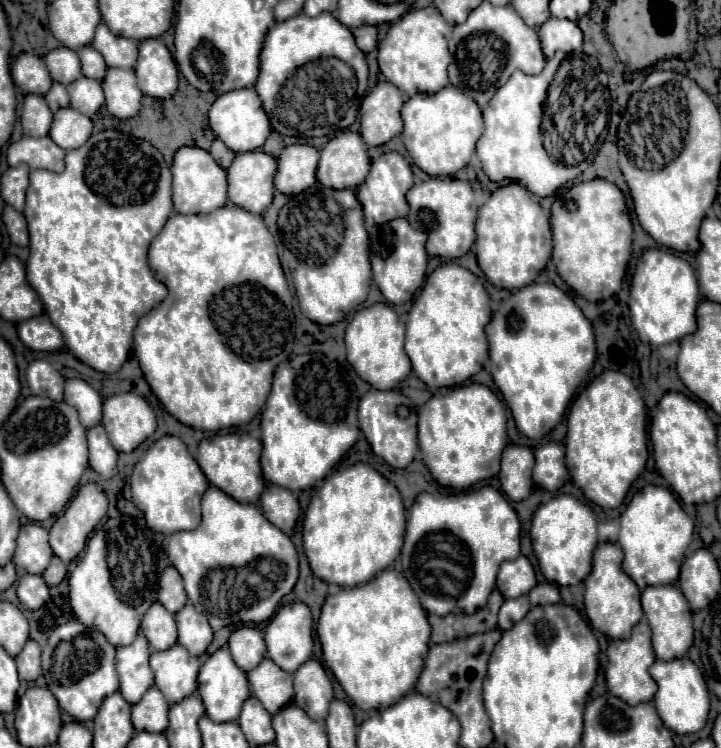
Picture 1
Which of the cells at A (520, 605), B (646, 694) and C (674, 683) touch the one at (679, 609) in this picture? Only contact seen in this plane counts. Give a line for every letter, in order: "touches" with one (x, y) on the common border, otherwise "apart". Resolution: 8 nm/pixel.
A: apart
B: touches (651, 637)
C: touches (670, 659)

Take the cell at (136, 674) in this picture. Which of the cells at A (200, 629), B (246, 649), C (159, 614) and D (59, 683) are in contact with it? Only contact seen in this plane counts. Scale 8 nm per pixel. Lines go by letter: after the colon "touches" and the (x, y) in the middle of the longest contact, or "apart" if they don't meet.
A: apart
B: apart
C: touches (146, 639)
D: touches (116, 669)

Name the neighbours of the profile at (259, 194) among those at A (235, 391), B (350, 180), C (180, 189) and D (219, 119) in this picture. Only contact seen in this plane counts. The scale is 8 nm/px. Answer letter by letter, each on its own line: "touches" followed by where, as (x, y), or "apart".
A: touches (244, 208)
B: apart
C: touches (227, 185)
D: touches (248, 151)

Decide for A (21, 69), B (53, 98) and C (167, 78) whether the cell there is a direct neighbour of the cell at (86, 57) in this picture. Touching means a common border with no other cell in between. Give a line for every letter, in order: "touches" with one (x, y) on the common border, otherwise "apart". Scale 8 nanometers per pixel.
A: apart
B: apart
C: apart

